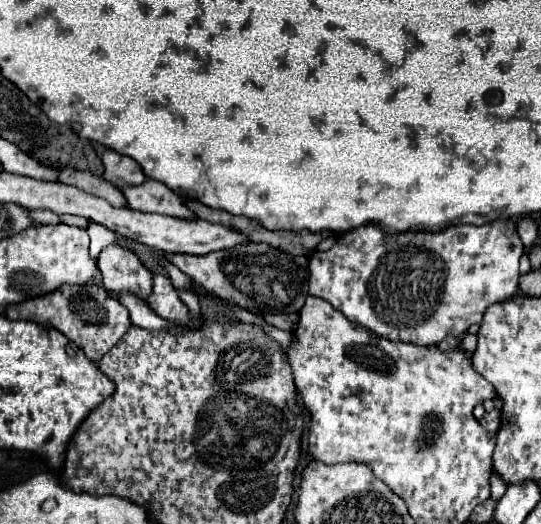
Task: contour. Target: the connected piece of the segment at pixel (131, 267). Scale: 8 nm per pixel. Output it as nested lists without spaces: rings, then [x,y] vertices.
[[[110,246],[110,250],[102,250],[98,260],[104,288],[108,292],[130,292],[140,300],[148,300],[152,292],[152,274],[144,268],[136,254],[120,246]]]

